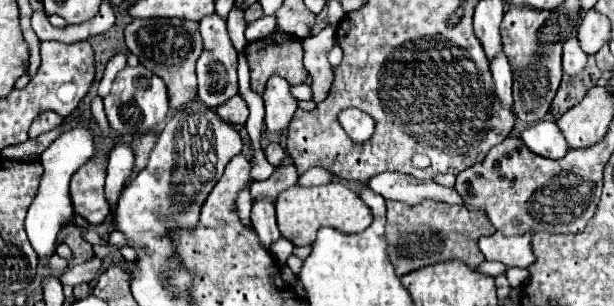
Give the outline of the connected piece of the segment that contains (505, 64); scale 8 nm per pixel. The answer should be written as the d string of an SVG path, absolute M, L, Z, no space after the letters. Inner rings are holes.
M500 52L490 62L490 70L496 84L496 96L502 100L504 106L512 106L512 66L504 52Z

